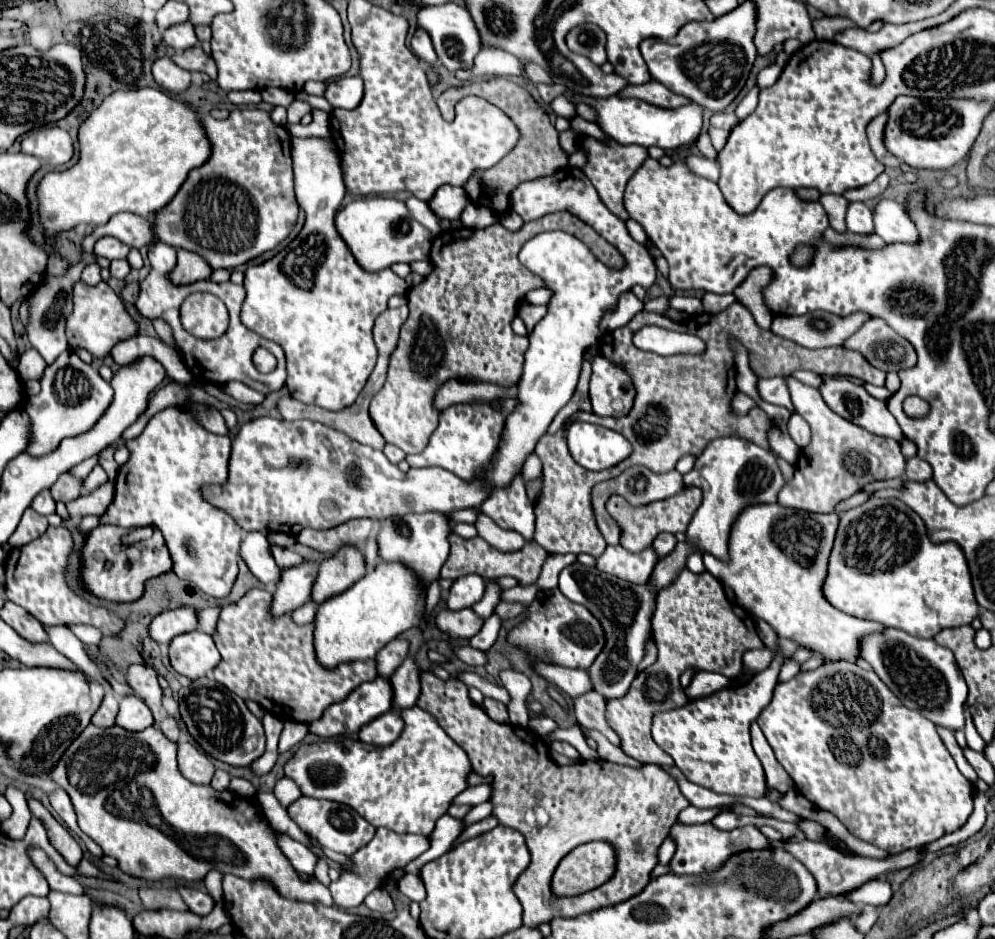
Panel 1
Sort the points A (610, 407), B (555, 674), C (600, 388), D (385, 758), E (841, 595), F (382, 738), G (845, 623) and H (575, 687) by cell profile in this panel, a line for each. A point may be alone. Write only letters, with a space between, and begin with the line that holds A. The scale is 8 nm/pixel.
A C
B H
D
E
F
G

